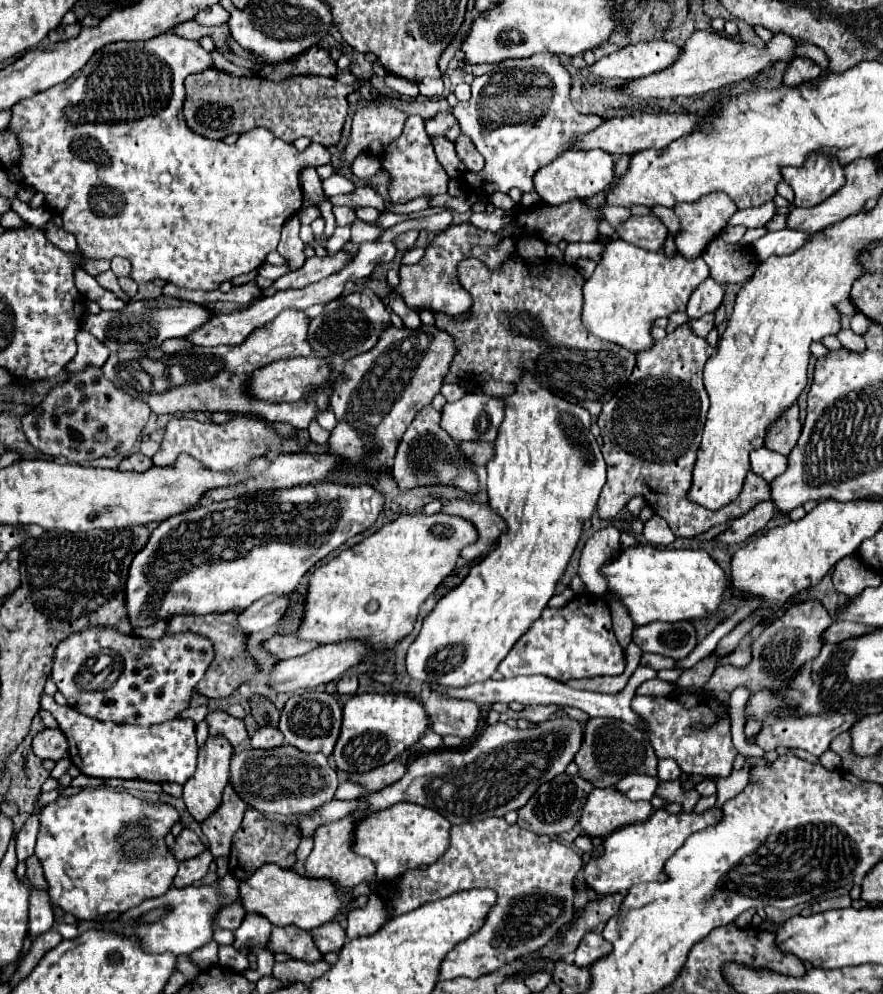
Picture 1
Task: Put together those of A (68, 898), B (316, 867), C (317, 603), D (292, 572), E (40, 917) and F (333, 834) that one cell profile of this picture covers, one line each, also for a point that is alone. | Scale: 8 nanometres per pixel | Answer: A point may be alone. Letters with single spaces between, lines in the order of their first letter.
A
B F
C
D
E

